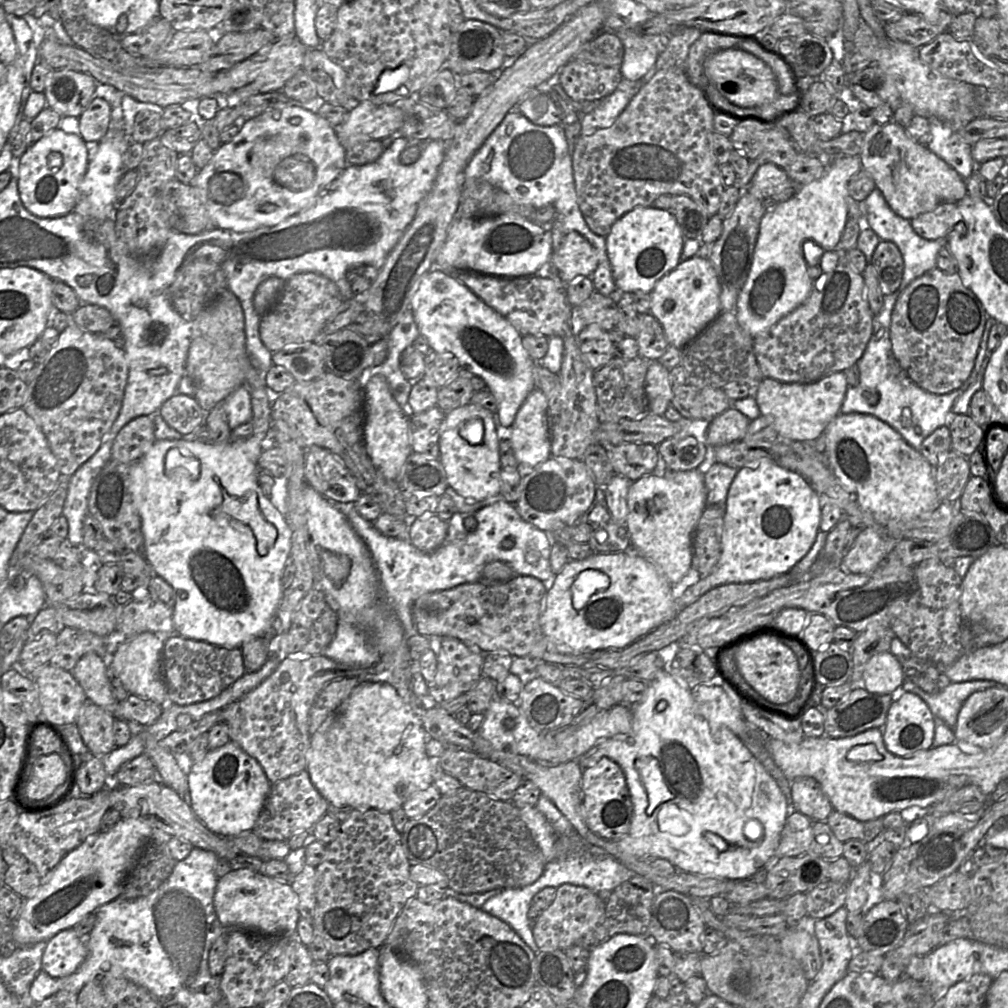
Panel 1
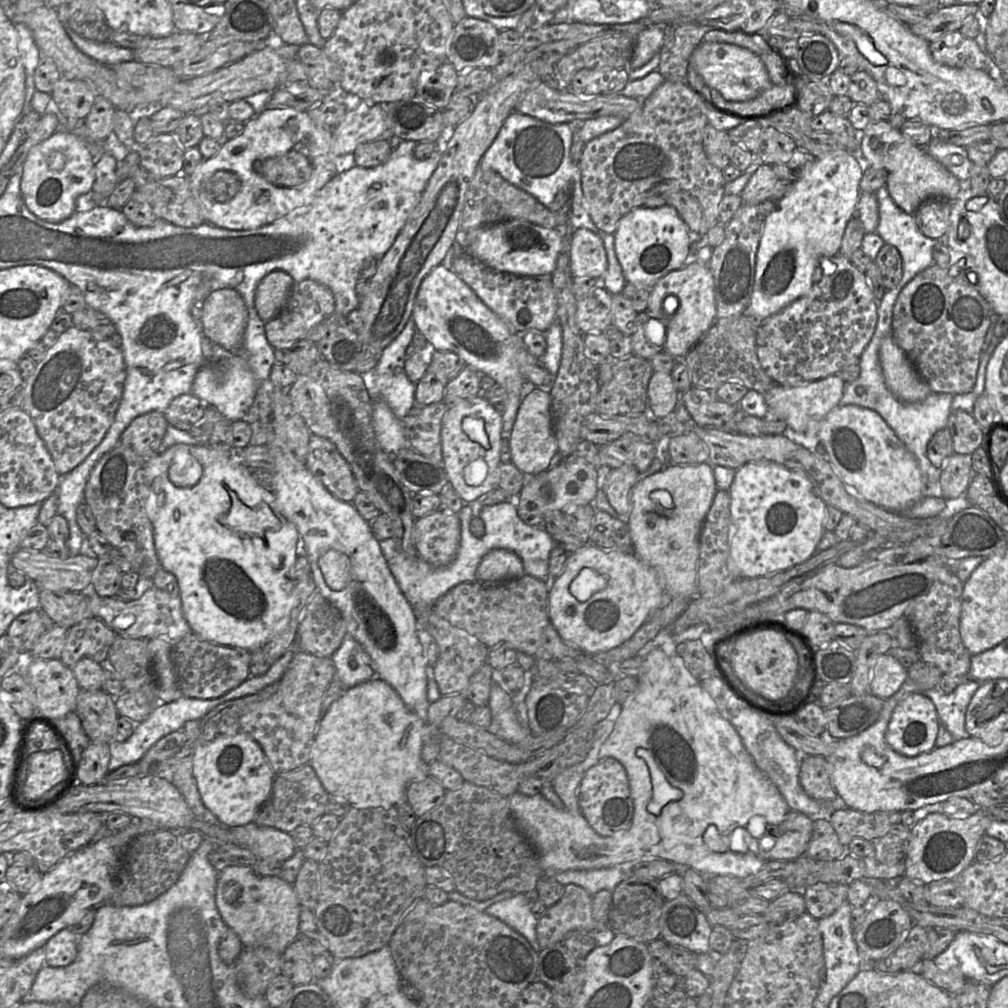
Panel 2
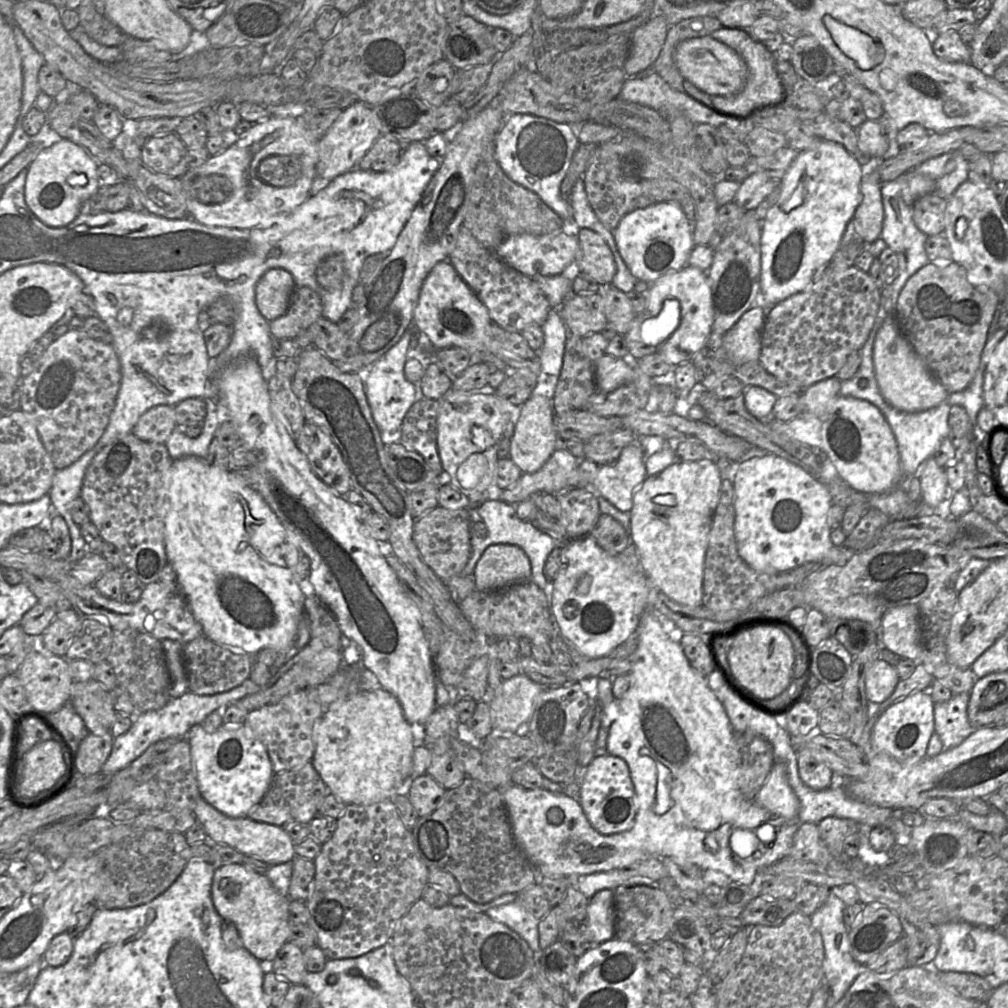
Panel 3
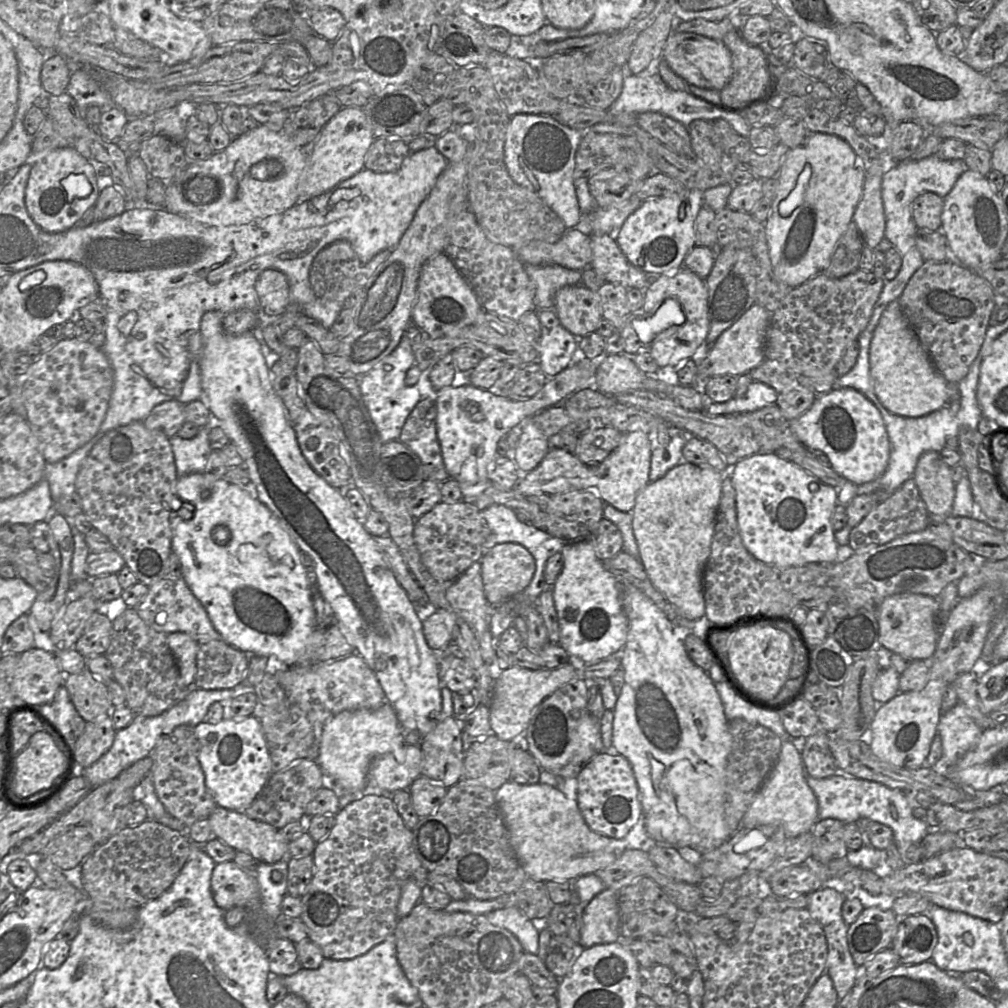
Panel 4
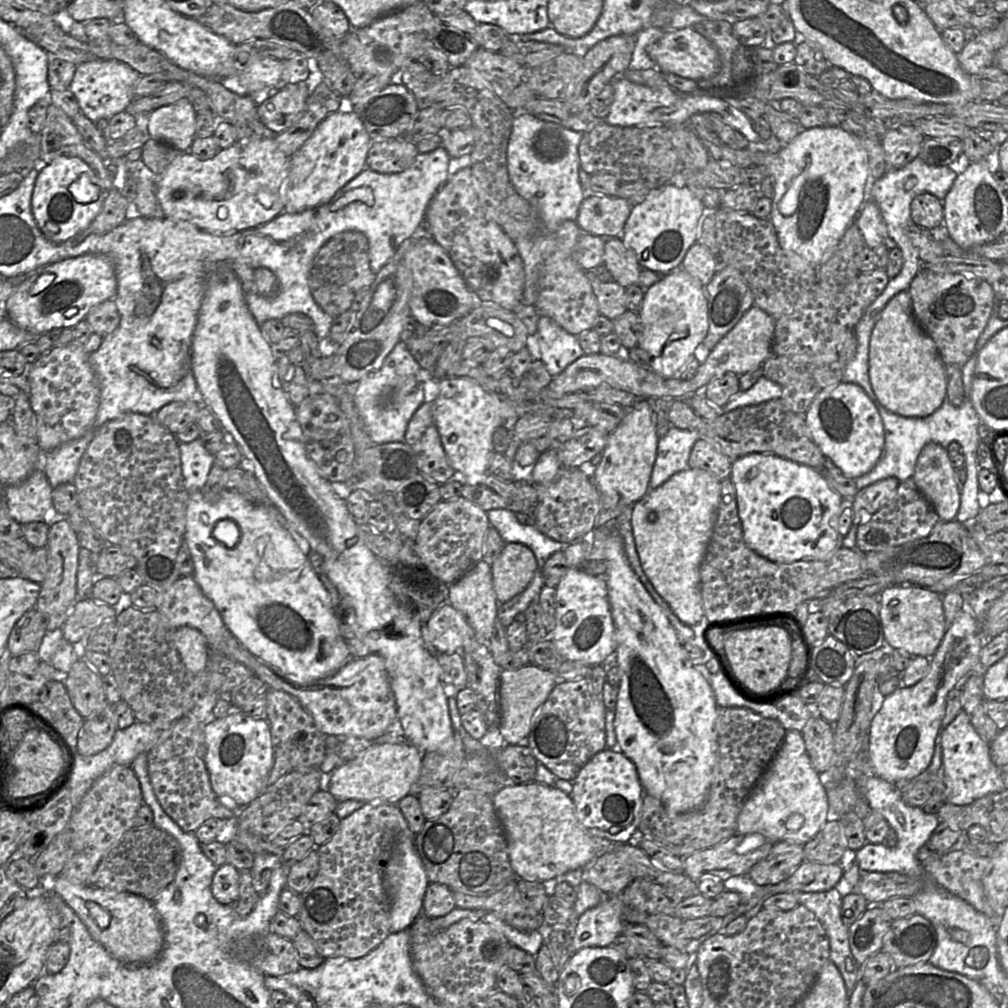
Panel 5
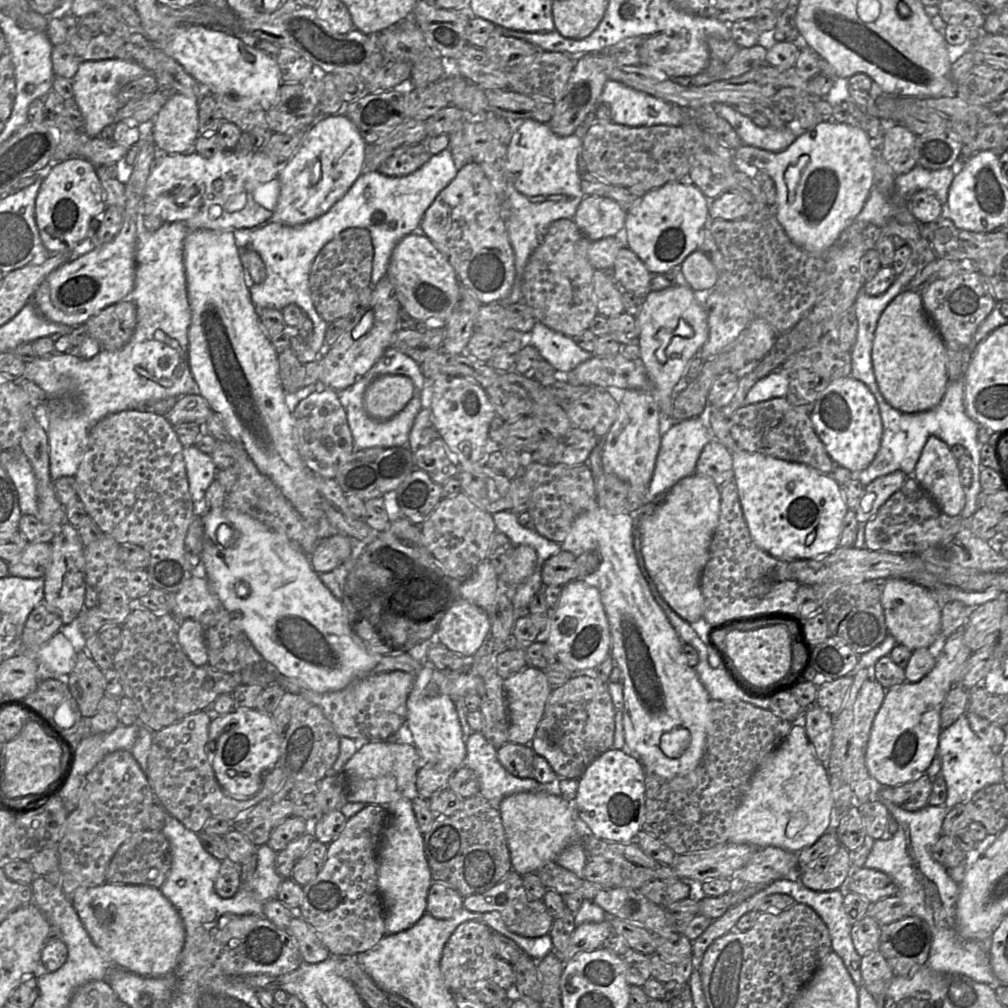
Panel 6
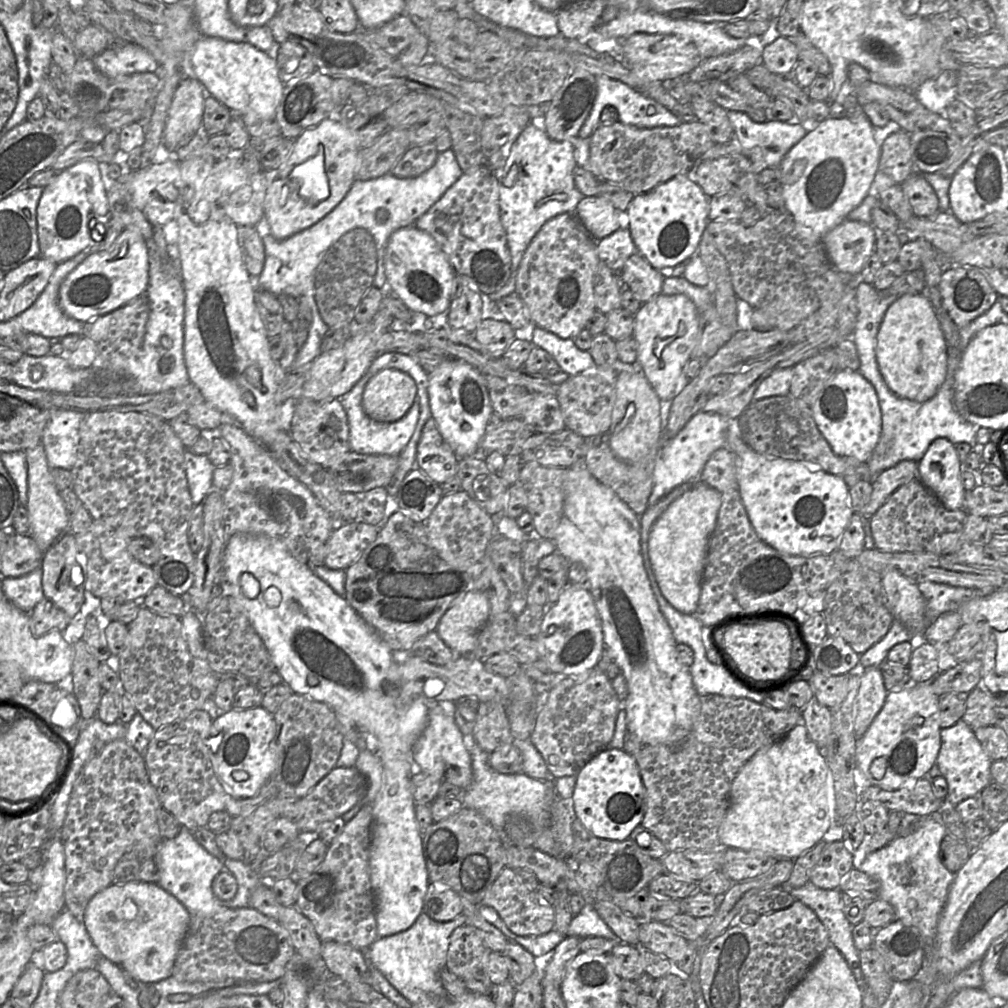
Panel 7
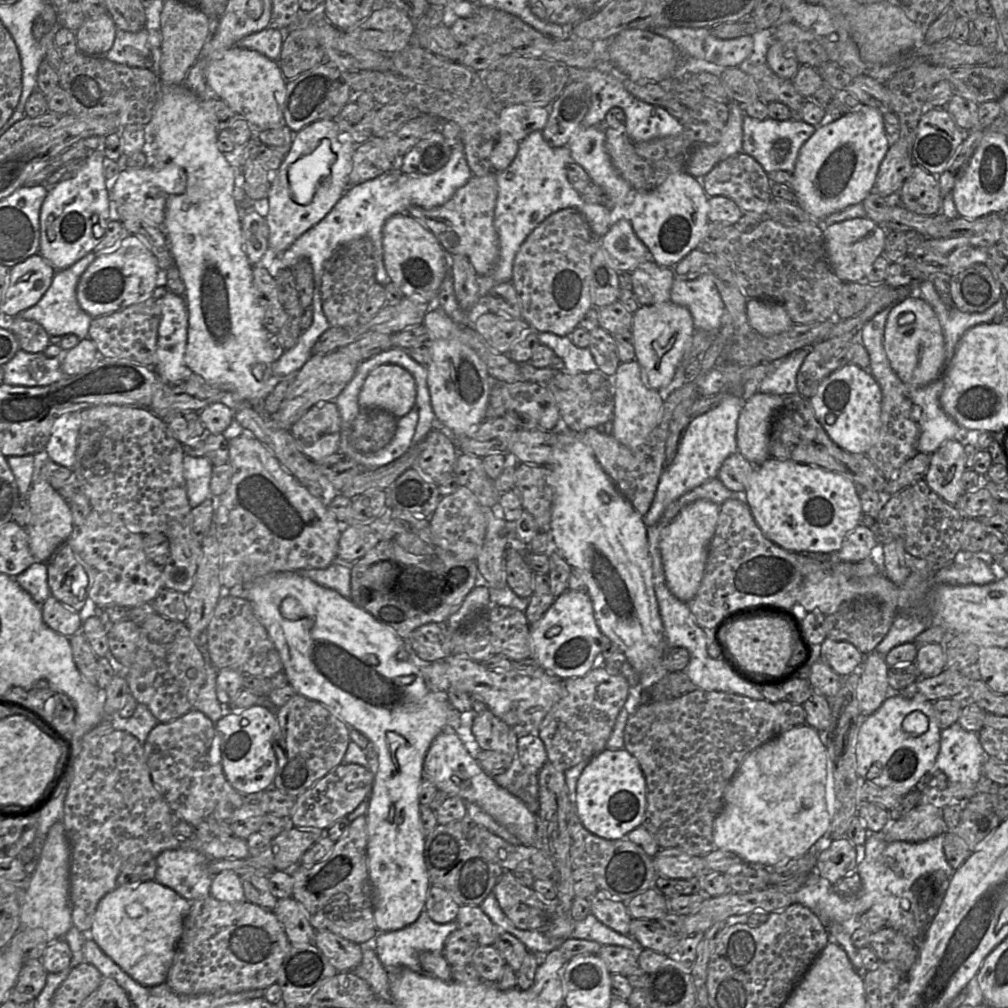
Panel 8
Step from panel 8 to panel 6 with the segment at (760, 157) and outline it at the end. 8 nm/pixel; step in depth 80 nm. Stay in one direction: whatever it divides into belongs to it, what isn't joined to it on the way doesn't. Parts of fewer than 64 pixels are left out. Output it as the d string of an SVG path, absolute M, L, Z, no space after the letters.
M714 103L713 109L719 117L731 124L744 145L754 146L771 152L781 152L788 148L799 136L799 132L788 126L765 128L755 125L749 116L745 116L725 103Z

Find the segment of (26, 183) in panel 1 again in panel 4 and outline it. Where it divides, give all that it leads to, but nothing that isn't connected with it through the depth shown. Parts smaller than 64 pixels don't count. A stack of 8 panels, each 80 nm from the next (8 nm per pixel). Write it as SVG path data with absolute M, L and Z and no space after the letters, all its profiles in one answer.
M74 147L54 149L32 165L25 191L27 210L43 230L63 232L75 225L99 198L98 174Z

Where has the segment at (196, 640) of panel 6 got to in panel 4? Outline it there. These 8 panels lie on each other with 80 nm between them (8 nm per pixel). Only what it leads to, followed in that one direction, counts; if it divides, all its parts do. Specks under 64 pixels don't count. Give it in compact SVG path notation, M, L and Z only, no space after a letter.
M183 632L169 633L166 642L176 660L181 680L186 686L191 686L196 680L196 658L200 644Z

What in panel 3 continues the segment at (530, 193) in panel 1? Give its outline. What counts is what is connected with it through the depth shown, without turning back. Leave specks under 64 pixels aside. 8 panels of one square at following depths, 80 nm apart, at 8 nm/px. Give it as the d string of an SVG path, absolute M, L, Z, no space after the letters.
M508 114L504 117L504 123L496 135L495 155L504 173L515 183L536 193L563 219L565 225L572 225L571 222L573 222L575 227L589 228L603 237L613 253L616 264L616 272L611 284L624 293L628 293L633 290L637 279L616 248L613 230L605 227L591 208L583 177L575 182L571 203L560 194L560 185L566 176L579 142L577 127L568 123L556 122L532 114Z

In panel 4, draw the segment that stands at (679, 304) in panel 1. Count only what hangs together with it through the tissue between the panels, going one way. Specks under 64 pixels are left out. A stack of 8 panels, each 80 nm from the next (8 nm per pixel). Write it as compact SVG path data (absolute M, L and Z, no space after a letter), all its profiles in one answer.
M684 266L671 274L659 275L645 291L643 312L652 316L668 298L679 302L685 315L685 322L661 331L651 342L650 353L660 368L666 366L676 368L689 359L698 358L705 348L709 332L708 289L705 280Z

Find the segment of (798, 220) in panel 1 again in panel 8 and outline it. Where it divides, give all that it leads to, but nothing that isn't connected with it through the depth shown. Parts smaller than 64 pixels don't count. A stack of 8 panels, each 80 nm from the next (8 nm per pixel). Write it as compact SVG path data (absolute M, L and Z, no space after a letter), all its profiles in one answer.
M860 103L839 119L816 128L799 151L792 173L796 203L814 220L862 203L873 192L879 166L889 148L881 111Z

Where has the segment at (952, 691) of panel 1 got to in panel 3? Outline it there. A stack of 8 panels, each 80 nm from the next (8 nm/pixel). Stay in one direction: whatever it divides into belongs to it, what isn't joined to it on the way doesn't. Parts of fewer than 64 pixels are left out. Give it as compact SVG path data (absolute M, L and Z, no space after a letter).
M964 692L934 704L935 732L941 739L943 750L958 746L975 731L967 715L969 700L970 693Z

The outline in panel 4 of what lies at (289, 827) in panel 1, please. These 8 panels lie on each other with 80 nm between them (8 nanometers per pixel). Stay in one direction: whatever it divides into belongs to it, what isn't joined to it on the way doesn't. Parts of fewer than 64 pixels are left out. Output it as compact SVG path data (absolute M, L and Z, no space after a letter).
M309 759L296 761L288 768L271 775L262 792L244 814L250 819L272 825L277 830L283 829L306 815L307 805L323 787L322 770L317 762Z

